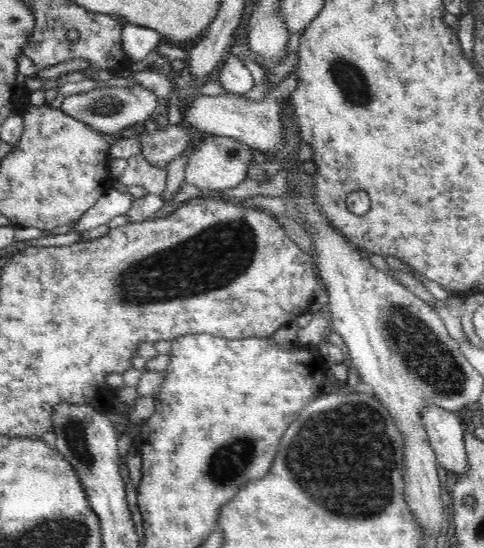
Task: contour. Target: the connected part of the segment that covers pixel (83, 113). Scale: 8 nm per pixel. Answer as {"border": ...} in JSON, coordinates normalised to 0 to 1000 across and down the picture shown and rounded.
{"border":[[[287,155],[275,161],[198,161],[174,172],[136,175],[124,197],[136,210],[159,217],[211,246],[252,246],[267,230],[293,224],[308,214],[320,214],[333,201],[322,172]]]}

